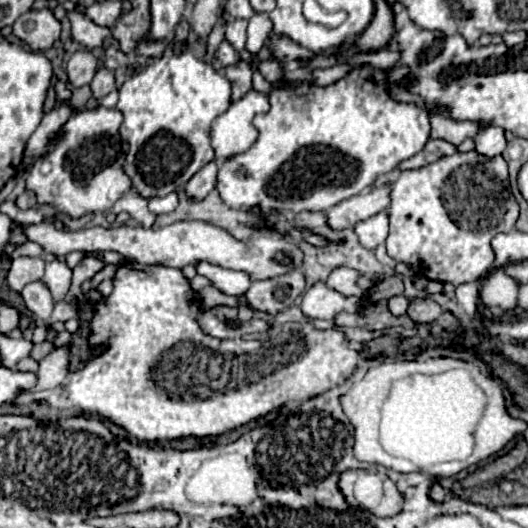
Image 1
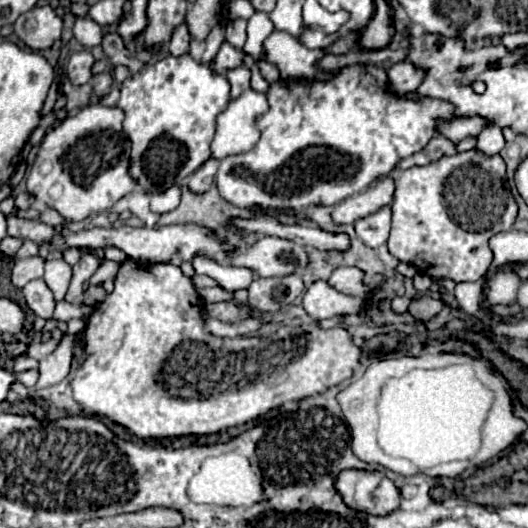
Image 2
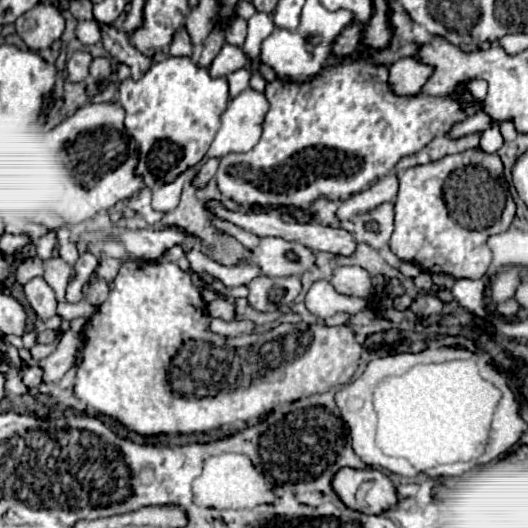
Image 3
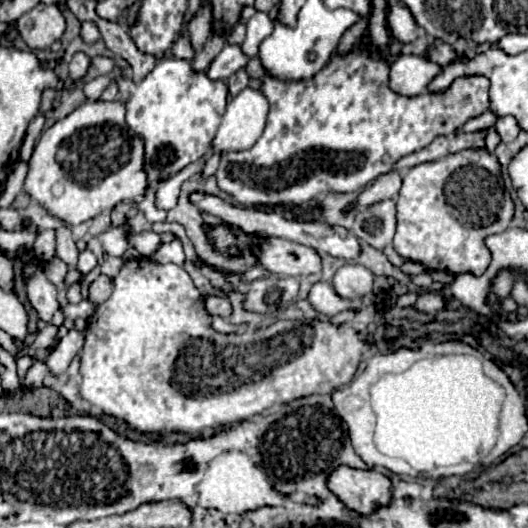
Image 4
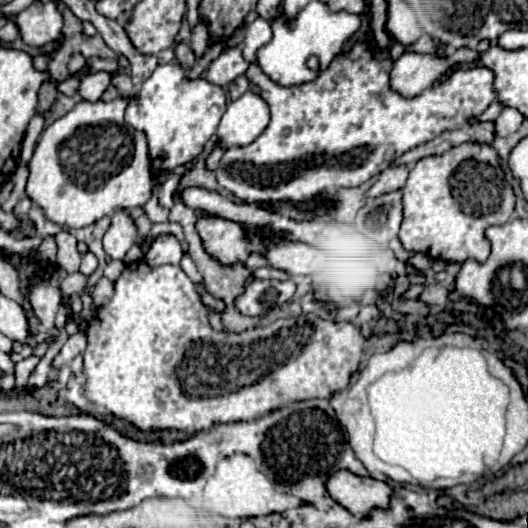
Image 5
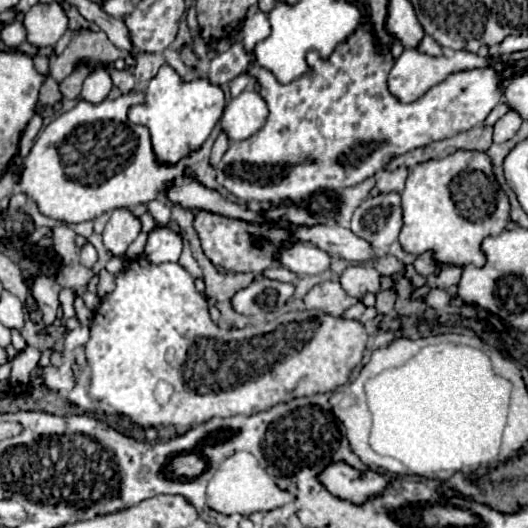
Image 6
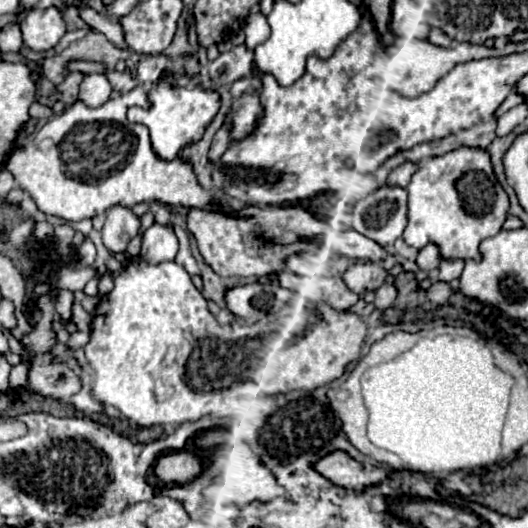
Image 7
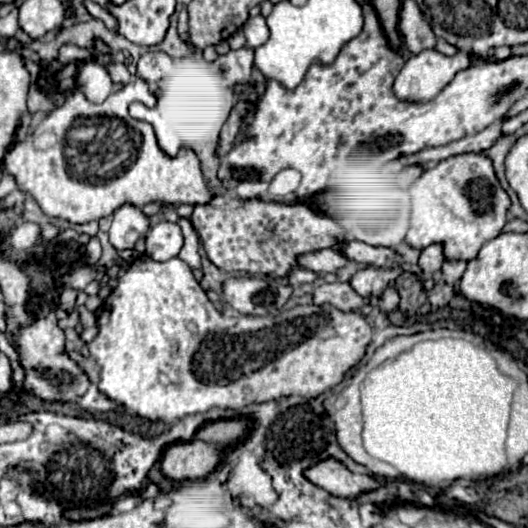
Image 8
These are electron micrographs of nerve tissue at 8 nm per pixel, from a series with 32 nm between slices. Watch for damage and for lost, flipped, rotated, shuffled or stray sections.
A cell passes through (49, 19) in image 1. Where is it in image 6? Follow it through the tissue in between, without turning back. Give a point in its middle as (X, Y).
(45, 23)

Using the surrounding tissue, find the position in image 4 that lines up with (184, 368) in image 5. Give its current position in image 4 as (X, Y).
(185, 365)

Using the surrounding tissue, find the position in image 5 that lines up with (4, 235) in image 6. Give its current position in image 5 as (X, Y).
(6, 241)

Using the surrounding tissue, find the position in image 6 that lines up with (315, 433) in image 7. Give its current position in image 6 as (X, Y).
(316, 442)

